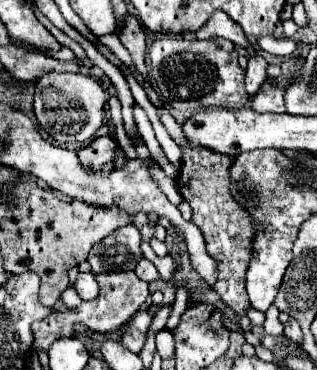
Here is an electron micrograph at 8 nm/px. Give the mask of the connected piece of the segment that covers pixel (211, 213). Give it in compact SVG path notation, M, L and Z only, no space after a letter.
M182 148L182 154L184 154L182 170L176 178L178 192L192 206L194 210L192 222L202 230L206 240L206 250L216 260L218 278L212 288L236 314L242 316L250 306L250 300L244 288L244 276L252 256L254 234L252 234L252 220L248 212L244 212L230 196L228 168L232 160L230 156L218 156L216 152L190 152L190 148Z

